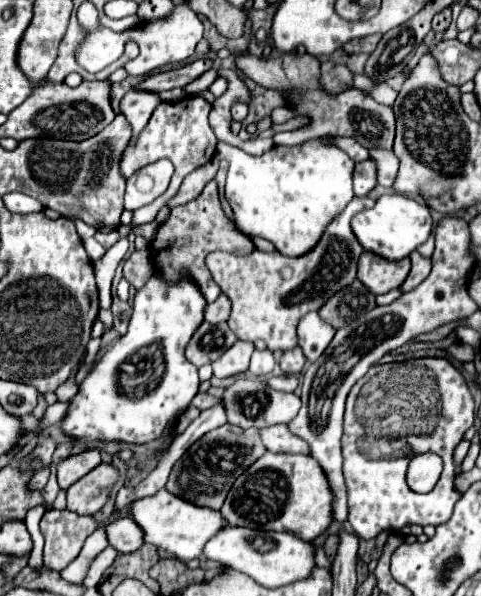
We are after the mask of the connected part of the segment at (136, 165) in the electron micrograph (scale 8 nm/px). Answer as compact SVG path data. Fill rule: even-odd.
M199 94L181 98L177 102L161 102L155 108L155 112L153 112L149 124L145 126L145 130L139 134L137 146L131 146L131 144L127 146L125 158L121 160L121 172L125 174L125 178L129 178L135 170L139 170L145 164L155 162L159 158L169 158L173 162L173 166L175 166L175 174L171 178L171 186L167 188L167 192L163 196L159 196L153 204L139 208L135 212L133 224L145 224L145 222L155 220L157 212L163 206L167 206L167 202L177 194L183 178L187 174L191 174L193 170L197 170L199 166L207 164L215 156L215 148L217 148L217 142L219 140L217 140L217 136L213 134L213 130L211 130L211 126L207 122L207 116L209 116L211 108L213 106L203 96L199 96Z

